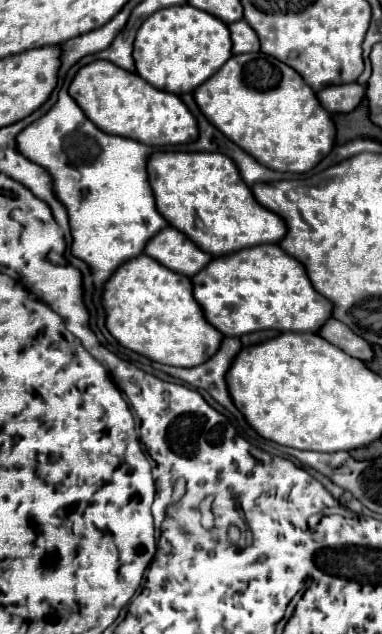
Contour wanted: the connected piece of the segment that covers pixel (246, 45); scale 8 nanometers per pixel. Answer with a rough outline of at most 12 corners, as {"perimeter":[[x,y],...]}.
{"perimeter":[[245,20],[229,24],[233,54],[259,52],[259,38]]}

